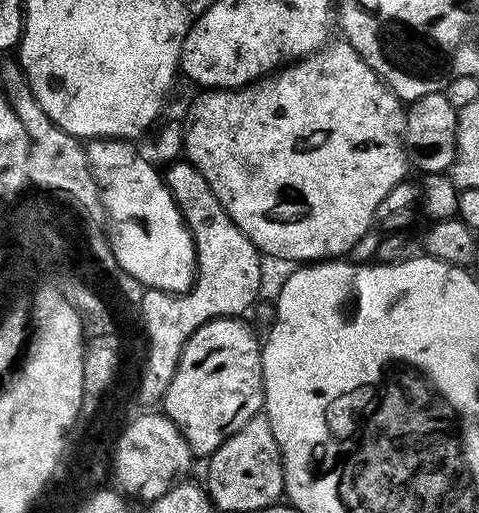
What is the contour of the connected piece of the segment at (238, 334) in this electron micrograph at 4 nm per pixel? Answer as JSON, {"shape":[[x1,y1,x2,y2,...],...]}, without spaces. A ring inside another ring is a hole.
{"shape":[[240,317,212,319,202,325,184,343,178,367,162,400,163,414,167,415,188,440,193,452,207,457,218,450,250,417,261,414,264,406,264,376,260,374,261,340,244,324]]}

